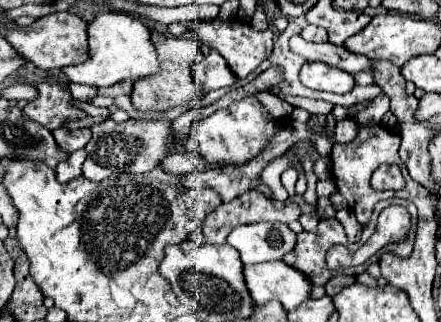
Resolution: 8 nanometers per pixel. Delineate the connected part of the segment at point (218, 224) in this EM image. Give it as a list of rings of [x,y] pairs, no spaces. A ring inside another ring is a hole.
[[[248,190],[242,196],[234,198],[232,202],[220,204],[214,212],[210,212],[202,222],[202,234],[206,242],[222,244],[226,242],[226,236],[230,234],[230,230],[240,224],[252,224],[252,222],[264,222],[264,220],[278,220],[278,222],[290,224],[298,220],[298,216],[300,216],[300,210],[298,206],[294,206],[294,202],[278,210],[260,192]]]

